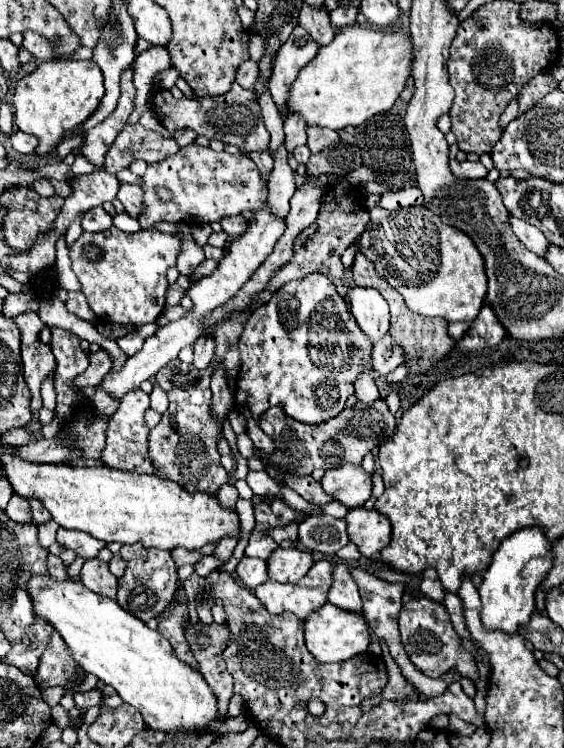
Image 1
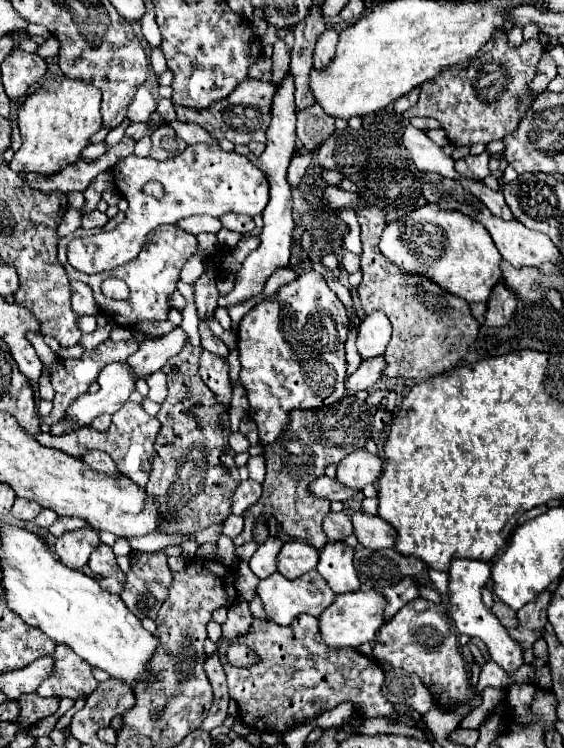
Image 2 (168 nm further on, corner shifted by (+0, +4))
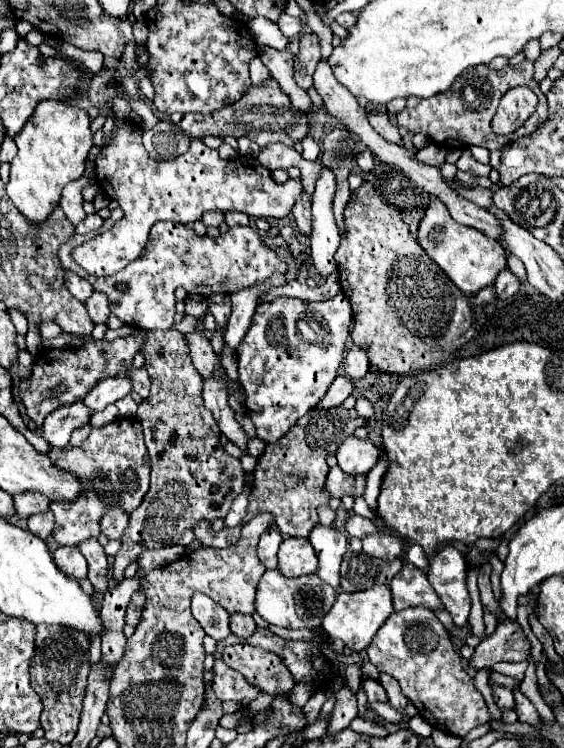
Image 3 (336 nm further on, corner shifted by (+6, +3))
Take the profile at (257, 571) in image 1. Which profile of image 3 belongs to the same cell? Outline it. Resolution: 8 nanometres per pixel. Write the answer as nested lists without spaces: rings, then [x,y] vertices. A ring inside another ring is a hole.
[[[268,527],[262,533],[260,543],[258,543],[258,559],[264,563],[266,569],[276,569],[276,565],[278,565],[276,553],[278,553],[280,543],[282,543],[282,535],[274,527]]]

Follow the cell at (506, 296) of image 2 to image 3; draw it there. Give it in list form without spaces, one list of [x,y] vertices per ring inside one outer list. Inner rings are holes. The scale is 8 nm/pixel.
[[[504,269],[496,283],[494,283],[494,289],[496,289],[496,297],[498,299],[512,299],[512,295],[518,291],[518,285],[520,285],[520,279],[510,271],[510,269]]]

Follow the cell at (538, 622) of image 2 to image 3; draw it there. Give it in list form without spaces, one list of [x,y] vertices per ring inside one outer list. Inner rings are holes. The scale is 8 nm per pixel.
[[[504,619],[492,635],[482,639],[474,649],[470,665],[474,669],[492,667],[500,661],[526,661],[530,655],[530,641],[516,621]]]

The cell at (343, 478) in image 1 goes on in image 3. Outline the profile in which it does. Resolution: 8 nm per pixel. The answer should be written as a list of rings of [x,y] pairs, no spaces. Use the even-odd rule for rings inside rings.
[[[354,435],[350,439],[346,439],[338,453],[338,467],[348,473],[348,475],[366,475],[378,461],[380,451],[374,447],[374,443],[370,439],[356,439]]]

